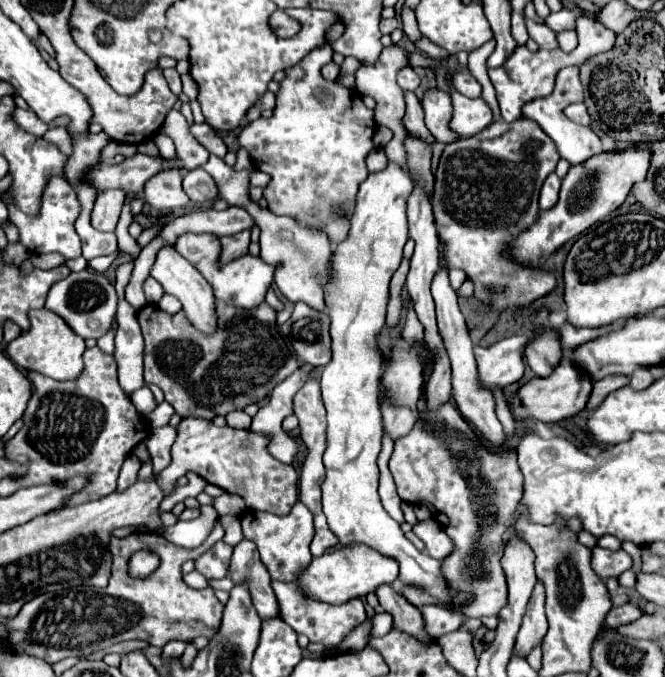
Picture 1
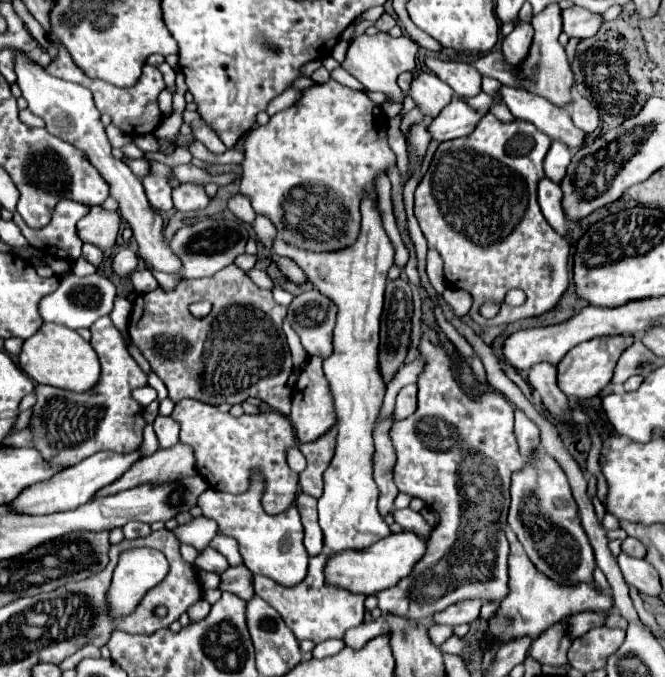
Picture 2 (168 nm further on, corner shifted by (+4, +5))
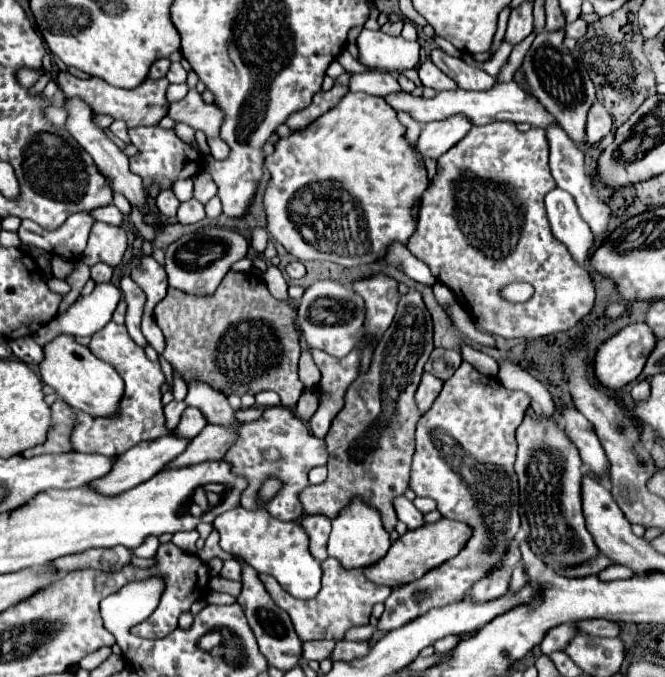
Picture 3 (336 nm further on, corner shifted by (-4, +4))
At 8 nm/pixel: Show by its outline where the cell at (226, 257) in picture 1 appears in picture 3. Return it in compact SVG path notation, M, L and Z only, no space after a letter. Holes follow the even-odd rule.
M204 227L192 233L184 233L166 249L166 273L170 277L170 287L190 293L190 295L212 295L220 285L220 279L230 271L232 263L244 259L248 253L248 241L228 227Z

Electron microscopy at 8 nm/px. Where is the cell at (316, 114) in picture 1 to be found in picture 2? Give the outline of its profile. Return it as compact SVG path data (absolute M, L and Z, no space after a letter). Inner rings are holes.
M336 80L302 90L300 100L288 110L272 116L268 124L248 130L244 136L244 156L240 192L250 196L252 208L258 214L266 214L290 246L312 252L338 250L356 240L360 230L358 206L362 192L374 190L376 174L388 170L388 166L396 162L386 138L384 114L380 132L380 106L368 100L364 92L346 88Z

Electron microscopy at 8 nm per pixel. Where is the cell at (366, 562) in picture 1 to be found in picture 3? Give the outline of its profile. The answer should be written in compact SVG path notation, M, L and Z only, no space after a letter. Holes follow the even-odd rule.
M442 517L436 523L426 523L418 529L408 531L406 535L398 537L392 543L390 551L386 553L386 557L380 559L376 565L366 567L364 573L370 581L374 581L378 585L386 585L386 587L416 581L422 575L426 575L430 569L436 569L444 561L456 557L464 549L464 543L468 543L470 537L472 537L472 529L468 527L468 523L460 523L460 521L452 521L452 519Z

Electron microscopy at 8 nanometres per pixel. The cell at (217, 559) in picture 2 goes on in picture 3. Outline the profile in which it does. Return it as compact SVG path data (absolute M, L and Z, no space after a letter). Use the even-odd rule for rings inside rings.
M224 561L222 573L224 579L232 579L232 581L240 581L242 579L242 565L238 561Z

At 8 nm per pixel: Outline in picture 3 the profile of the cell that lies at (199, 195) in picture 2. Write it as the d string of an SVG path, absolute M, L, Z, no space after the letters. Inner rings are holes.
M196 199L184 201L184 203L180 203L176 217L178 217L178 223L182 223L182 225L198 223L198 221L202 221L202 219L206 217L206 215L204 215L204 205L198 203Z

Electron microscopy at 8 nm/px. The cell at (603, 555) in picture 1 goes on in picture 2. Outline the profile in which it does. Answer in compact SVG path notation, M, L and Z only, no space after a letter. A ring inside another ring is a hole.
M626 538L626 540L622 542L622 552L628 554L628 556L632 556L632 558L644 558L646 548L644 548L644 544L638 542L636 538Z

